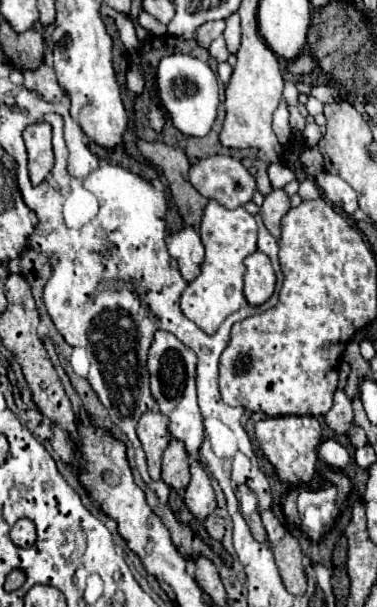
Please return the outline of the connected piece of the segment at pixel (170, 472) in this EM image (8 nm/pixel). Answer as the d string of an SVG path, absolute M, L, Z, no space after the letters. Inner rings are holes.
M171 441L163 453L163 465L161 465L161 479L181 493L189 485L189 455L181 441Z

